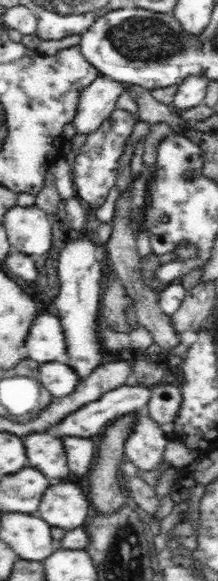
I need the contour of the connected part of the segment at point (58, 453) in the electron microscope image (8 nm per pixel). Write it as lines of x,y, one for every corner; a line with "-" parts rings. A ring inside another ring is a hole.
29,434
25,440
27,440
27,458
29,458
29,464
33,468
39,468
41,472
47,472
47,476
51,476
51,478
65,478
69,474
63,441
59,436
53,438
49,434

